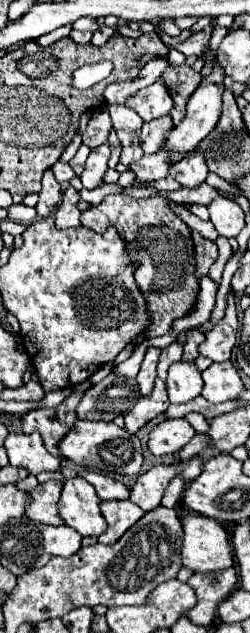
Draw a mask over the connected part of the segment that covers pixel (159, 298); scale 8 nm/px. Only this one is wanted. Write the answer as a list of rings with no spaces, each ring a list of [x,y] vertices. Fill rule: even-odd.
[[[116,193],[108,195],[100,205],[84,211],[80,217],[82,225],[96,233],[104,233],[106,229],[114,227],[122,235],[126,253],[130,255],[130,259],[134,259],[134,277],[142,291],[142,297],[146,299],[146,311],[150,315],[150,325],[146,327],[144,337],[170,333],[174,319],[188,315],[200,291],[192,231],[176,215],[170,203],[172,201],[162,195],[132,199],[128,195]]]

